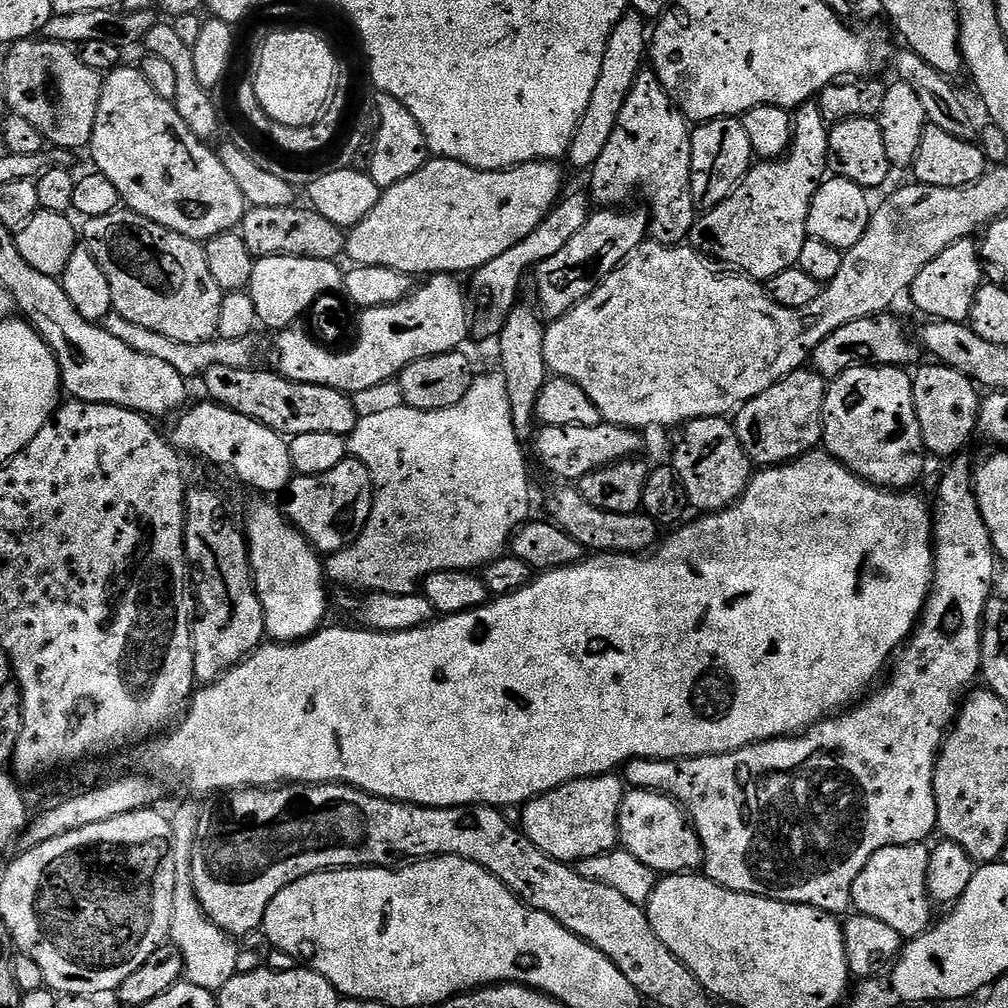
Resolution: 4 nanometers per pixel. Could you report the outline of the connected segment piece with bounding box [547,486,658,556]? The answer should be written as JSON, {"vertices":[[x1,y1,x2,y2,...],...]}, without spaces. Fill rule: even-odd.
{"vertices":[[560,486,548,500,548,512,551,523,570,534,570,538,574,538,574,542,581,544,585,550,596,554,619,552,626,556,639,556,651,553,658,544,658,526,643,511,614,514,610,510,598,510,590,506,586,498,582,498,579,487,576,486]]}

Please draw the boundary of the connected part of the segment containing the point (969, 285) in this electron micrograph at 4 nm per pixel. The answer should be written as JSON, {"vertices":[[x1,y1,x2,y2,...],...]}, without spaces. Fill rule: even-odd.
{"vertices":[[975,239,959,240,950,245,934,262,930,262,914,278,910,289,912,304,920,312,925,312,932,320,949,320,950,322,967,321,974,294,982,283,982,261]]}

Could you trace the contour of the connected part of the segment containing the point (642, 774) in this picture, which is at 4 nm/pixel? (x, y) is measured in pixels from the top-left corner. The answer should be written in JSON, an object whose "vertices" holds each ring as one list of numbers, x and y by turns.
{"vertices":[[964,454,957,455,949,463,953,464,945,470,944,477,941,478,940,485,936,488,936,504,934,500,934,519,932,522,934,541,932,587,928,594,928,600,924,603,924,612,920,615,912,635,899,649,898,655,891,665,892,677,888,681,885,679,875,691,865,695,855,706,820,720,811,728,806,728,794,736,763,740,761,744,747,744,746,747,733,752,714,754,713,756,686,756,683,760,628,761,626,780,631,787,649,788,652,792,660,792,663,796,670,796,684,809,692,827,698,834,700,844,704,848,703,875,716,884,721,884,723,888,729,888,735,892,769,896,772,900,781,900,787,904,809,904,822,909,823,912,841,914,840,912,845,911,844,913,847,913,852,908,854,878,858,878,858,874,862,874,866,862,870,862,870,858,874,858,874,854,878,854,878,850,891,844,918,844,927,841,929,839,927,836,931,832,937,831,936,799,934,798,936,758,939,756,941,748,944,747,944,737,948,735,956,719,962,697,977,683,975,680,978,680,980,676,980,627,984,624,982,614,986,610,986,602,994,594,998,571,996,548,992,545,992,535,982,518,982,510,978,506,974,487,974,464,966,457,967,455]]}

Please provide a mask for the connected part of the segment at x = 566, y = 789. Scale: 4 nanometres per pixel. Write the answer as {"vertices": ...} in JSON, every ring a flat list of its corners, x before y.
{"vertices":[[605,774,571,780,569,784,534,797,519,809,518,824,524,839,534,842,534,846,538,846,538,850,545,852,551,860,571,865,613,851,620,839,618,810,626,791,625,781,618,777]]}

